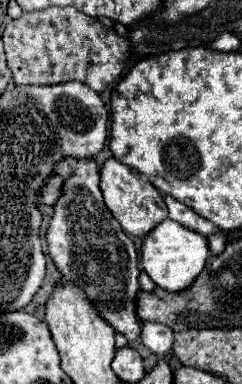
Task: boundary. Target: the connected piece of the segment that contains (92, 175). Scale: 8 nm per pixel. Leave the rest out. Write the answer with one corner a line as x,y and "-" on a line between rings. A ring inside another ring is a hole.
76,159
76,167
72,175
64,179
62,195
54,205
54,215
46,229
48,255
62,273
60,285
78,285
116,333
122,333
128,341
136,341
142,329
142,321
136,315
136,295
140,291
138,253
132,239
106,207
98,181
98,163
94,159

